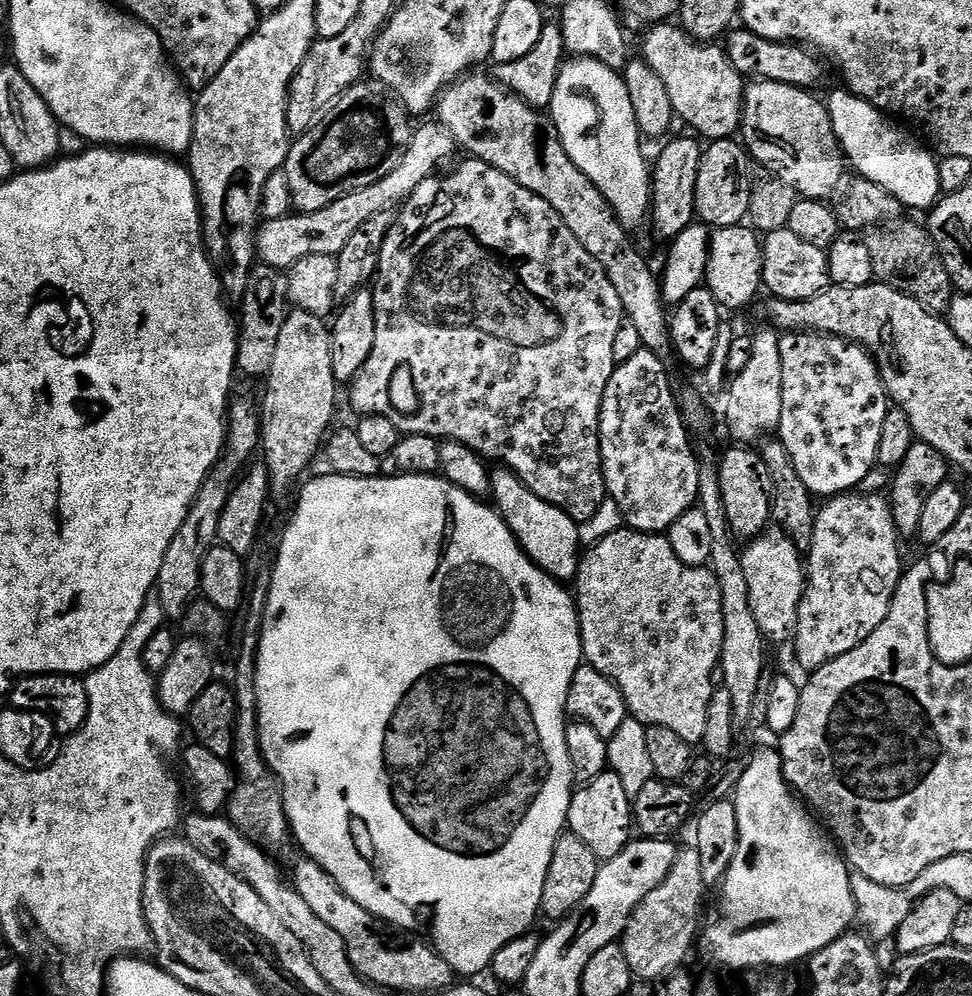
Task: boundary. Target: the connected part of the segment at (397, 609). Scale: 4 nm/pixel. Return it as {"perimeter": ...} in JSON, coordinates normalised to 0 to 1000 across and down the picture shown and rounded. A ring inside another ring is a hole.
{"perimeter":[[[336,476],[314,485],[308,491],[309,503],[305,506],[305,515],[288,542],[288,555],[284,558],[284,567],[278,570],[280,576],[280,591],[276,597],[272,631],[267,634],[267,653],[263,658],[263,692],[267,709],[269,747],[275,757],[276,764],[284,774],[284,780],[292,791],[292,812],[296,818],[296,829],[299,838],[313,850],[312,858],[320,861],[324,867],[329,867],[344,882],[344,886],[368,910],[381,914],[390,924],[395,924],[415,935],[425,938],[435,937],[435,932],[441,936],[442,947],[449,957],[474,981],[490,982],[493,976],[503,975],[508,958],[516,954],[529,942],[548,935],[547,927],[551,919],[557,919],[558,894],[562,890],[562,878],[566,873],[566,861],[570,857],[570,849],[576,844],[584,826],[584,814],[591,794],[588,781],[588,762],[582,749],[584,727],[584,694],[591,677],[599,669],[601,650],[597,640],[597,617],[587,593],[584,594],[579,585],[562,576],[551,565],[536,552],[529,536],[521,528],[505,505],[485,498],[470,486],[458,482],[453,476],[413,476],[410,478],[347,478]]]}

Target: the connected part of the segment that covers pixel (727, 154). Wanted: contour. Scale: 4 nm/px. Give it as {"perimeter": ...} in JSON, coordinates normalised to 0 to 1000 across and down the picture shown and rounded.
{"perimeter":[[[760,140],[734,141],[724,149],[722,163],[718,167],[718,187],[716,193],[716,212],[719,224],[729,230],[750,229],[756,225],[764,226],[771,220],[772,191],[774,190],[774,178],[772,169],[765,164],[771,164],[772,158],[769,149]]]}

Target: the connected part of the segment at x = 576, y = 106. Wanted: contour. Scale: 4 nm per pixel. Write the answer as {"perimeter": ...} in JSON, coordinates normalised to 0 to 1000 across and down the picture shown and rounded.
{"perimeter":[[[606,56],[585,59],[576,67],[574,82],[570,86],[566,119],[574,131],[582,155],[586,155],[586,163],[591,163],[591,167],[595,167],[595,171],[599,171],[599,175],[603,175],[603,179],[607,179],[607,183],[619,191],[642,228],[654,231],[662,221],[664,224],[671,208],[671,175],[668,162],[667,165],[663,162],[663,153],[658,150],[660,138],[652,118],[648,90],[644,90],[641,75],[635,69],[608,60]]]}

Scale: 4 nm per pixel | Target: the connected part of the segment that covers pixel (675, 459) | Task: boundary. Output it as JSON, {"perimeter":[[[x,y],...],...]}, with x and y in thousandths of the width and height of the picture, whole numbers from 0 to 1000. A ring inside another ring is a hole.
{"perimeter":[[[658,349],[652,359],[644,359],[644,363],[635,365],[628,384],[623,384],[623,396],[619,396],[619,412],[617,413],[617,464],[621,468],[621,485],[624,497],[638,510],[638,517],[641,525],[652,531],[653,534],[674,534],[676,536],[686,535],[693,524],[706,512],[710,512],[720,501],[720,462],[716,454],[712,451],[712,446],[708,443],[710,430],[705,423],[701,407],[695,406],[695,398],[691,395],[691,386],[687,383],[687,373],[684,362],[677,359],[677,355],[670,353],[668,349]]]}

